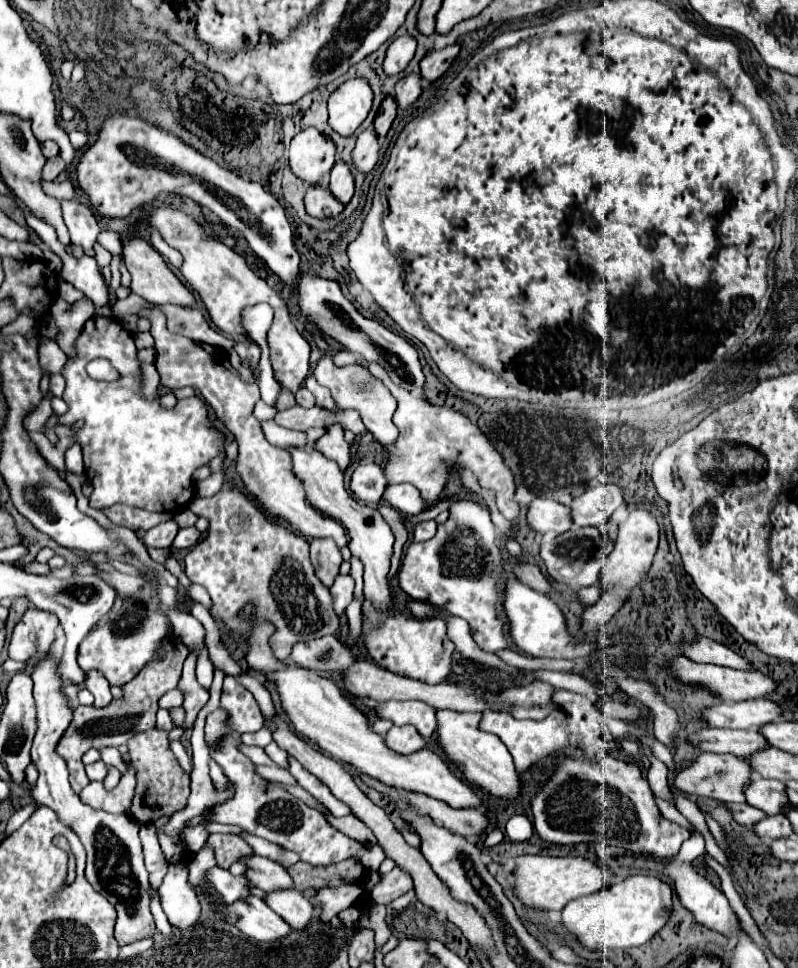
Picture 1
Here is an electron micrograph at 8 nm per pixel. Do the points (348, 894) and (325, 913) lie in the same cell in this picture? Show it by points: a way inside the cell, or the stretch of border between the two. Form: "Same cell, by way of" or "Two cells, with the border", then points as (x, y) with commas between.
Same cell, by way of (336, 903)

